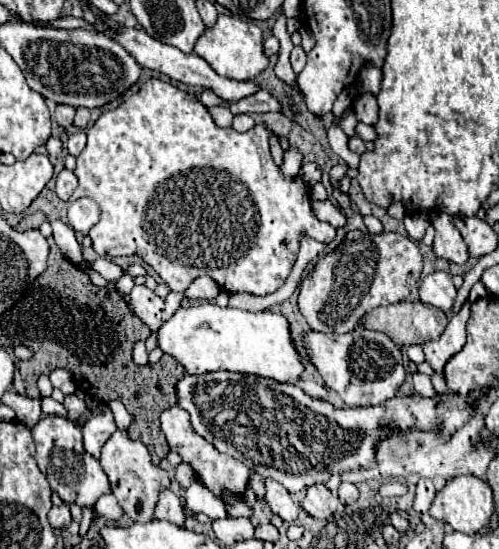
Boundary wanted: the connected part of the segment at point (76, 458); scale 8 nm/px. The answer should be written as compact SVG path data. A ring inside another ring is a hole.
M49 415L43 417L33 429L33 441L37 445L37 465L41 473L47 475L47 481L55 493L65 503L77 503L81 507L93 507L97 499L105 493L111 491L107 475L101 471L101 465L95 457L85 453L83 449L83 439L81 439L81 429L75 427L71 421L65 417Z

